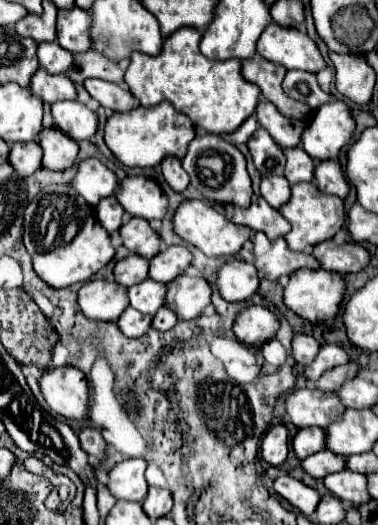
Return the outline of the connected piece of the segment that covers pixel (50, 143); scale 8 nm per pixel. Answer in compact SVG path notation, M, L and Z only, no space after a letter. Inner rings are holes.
M44 128L38 136L38 142L44 150L42 166L50 170L66 170L76 162L78 142L62 134L58 128Z

